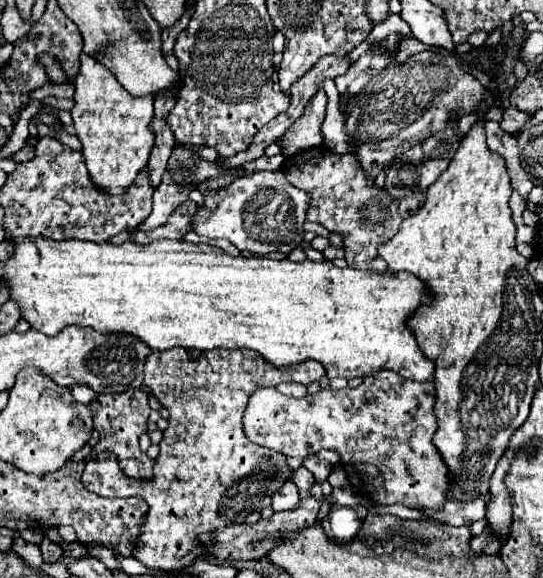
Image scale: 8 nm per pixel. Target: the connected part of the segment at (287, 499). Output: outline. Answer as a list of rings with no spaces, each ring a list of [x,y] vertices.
[[[287,481],[275,495],[273,495],[273,511],[287,511],[287,509],[295,509],[299,505],[299,489]]]

